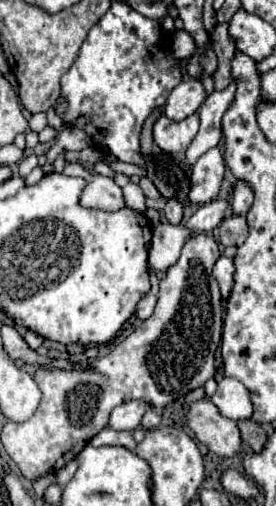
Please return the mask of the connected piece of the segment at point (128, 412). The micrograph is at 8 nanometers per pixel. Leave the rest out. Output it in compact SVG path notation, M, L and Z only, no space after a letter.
M125 402L117 408L113 408L109 416L109 428L113 430L135 430L141 424L141 418L149 406L145 402Z

